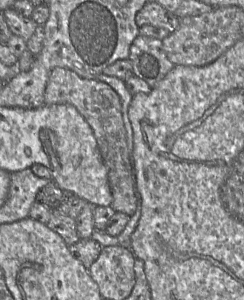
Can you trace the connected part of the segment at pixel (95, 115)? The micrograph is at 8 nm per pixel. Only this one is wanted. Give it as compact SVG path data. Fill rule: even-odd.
M54 68L48 78L44 104L70 104L84 117L93 130L102 160L107 167L108 181L113 197L112 208L132 216L137 208L134 167L128 152L126 129L119 95L108 84L97 79L84 79L67 68Z

